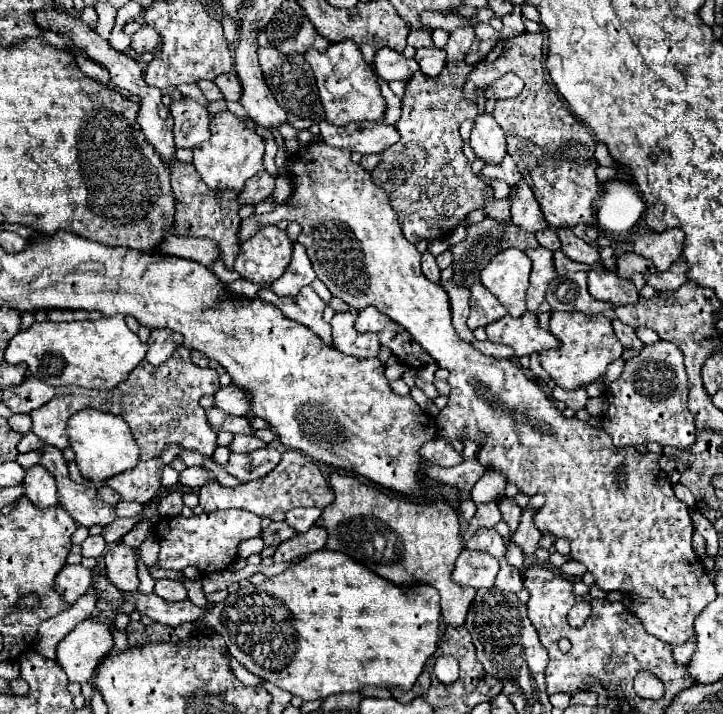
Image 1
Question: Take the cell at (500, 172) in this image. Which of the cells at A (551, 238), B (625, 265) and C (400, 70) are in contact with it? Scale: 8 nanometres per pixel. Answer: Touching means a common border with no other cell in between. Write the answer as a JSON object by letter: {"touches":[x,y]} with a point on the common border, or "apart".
{"A":"apart","B":"apart","C":"apart"}

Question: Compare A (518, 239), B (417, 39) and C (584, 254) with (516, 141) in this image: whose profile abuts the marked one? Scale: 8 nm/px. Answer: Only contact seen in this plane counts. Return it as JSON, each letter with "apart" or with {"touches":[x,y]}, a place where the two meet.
{"A":{"touches":[464,84]},"B":"apart","C":{"touches":[564,227]}}

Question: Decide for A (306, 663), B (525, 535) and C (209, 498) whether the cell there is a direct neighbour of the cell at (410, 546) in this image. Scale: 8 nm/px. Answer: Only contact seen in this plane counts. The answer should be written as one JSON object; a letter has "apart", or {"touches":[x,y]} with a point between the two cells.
{"A":{"touches":[389,580]},"B":"apart","C":{"touches":[333,494]}}

